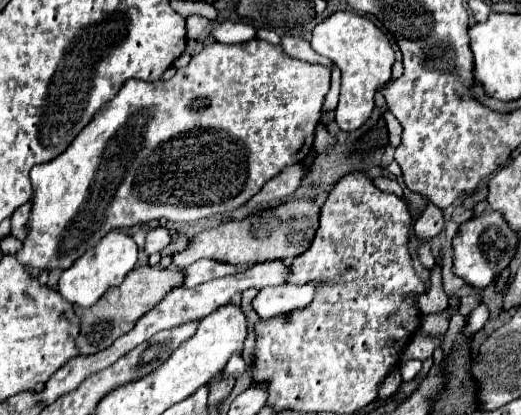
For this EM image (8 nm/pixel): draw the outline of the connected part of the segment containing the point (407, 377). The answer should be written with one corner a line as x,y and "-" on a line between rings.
407,361
401,365
403,381
411,381
419,371
421,371
421,361

